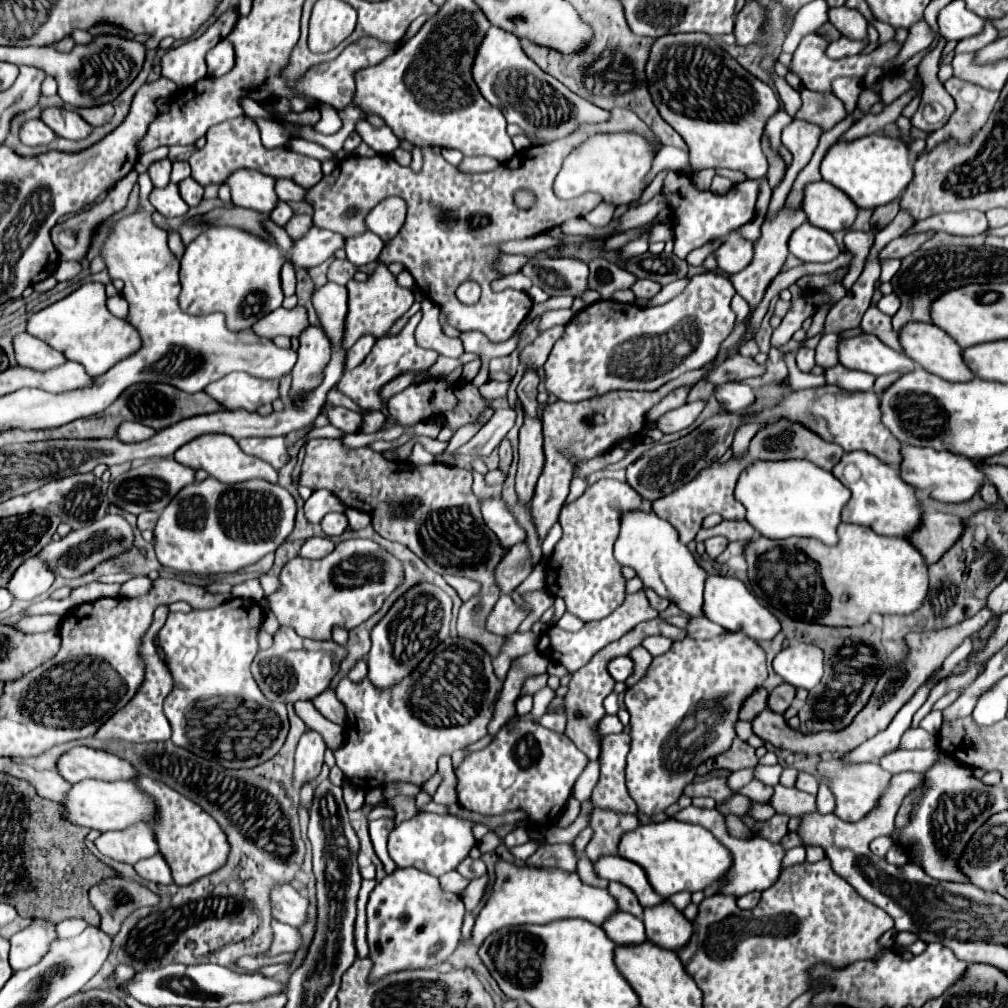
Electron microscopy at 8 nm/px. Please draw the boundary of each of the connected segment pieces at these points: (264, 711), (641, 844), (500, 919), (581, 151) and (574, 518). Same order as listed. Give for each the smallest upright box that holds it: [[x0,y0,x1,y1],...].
[[158,598,290,768],[618,820,732,898],[472,860,616,946],[554,132,660,206],[546,480,648,622]]

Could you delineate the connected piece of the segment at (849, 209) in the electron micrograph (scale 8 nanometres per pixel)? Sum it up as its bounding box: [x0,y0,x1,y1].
[802,180,858,232]

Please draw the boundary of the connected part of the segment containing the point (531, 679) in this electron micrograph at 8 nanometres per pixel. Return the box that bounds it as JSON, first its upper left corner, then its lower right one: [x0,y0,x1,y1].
[520,674,548,694]

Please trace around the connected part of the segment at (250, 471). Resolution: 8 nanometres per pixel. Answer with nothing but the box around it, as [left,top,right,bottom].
[176,434,278,482]

